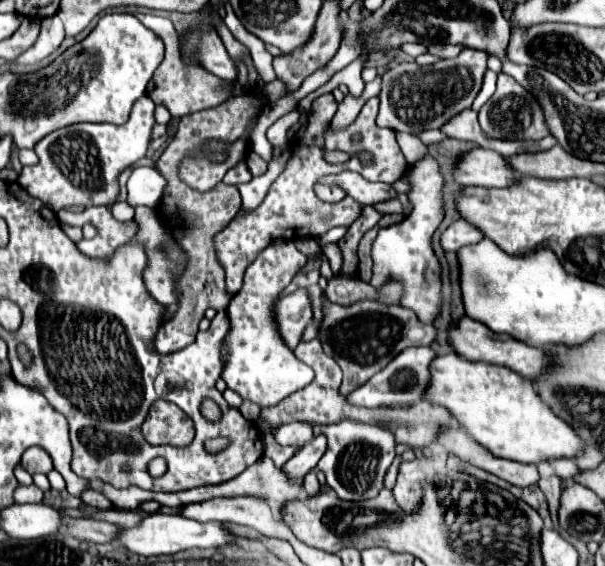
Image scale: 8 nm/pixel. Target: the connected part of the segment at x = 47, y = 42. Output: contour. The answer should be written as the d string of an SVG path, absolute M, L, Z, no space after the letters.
M58 16L44 18L42 32L40 32L36 44L30 50L26 50L20 58L16 58L16 62L18 64L36 64L36 62L44 60L46 56L50 56L60 46L62 40L64 40L64 26L62 26L60 18Z

